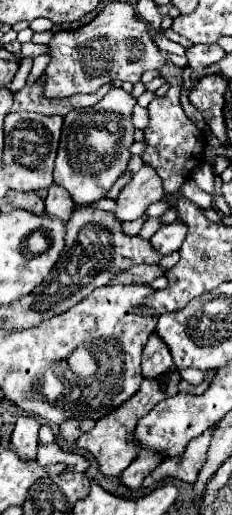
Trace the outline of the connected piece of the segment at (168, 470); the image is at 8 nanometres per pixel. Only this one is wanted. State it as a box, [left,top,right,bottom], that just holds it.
[142,430,212,488]

